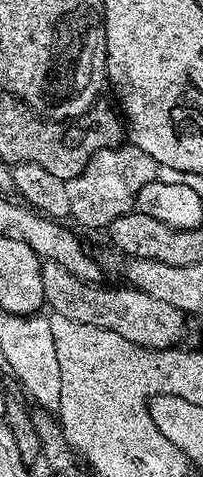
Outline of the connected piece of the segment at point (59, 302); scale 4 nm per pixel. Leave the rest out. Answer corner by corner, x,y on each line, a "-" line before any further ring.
44,261
42,268
42,287
45,291
44,303
48,309
67,320
81,324
92,324
105,331
114,332
130,343
152,350
166,350
176,347
186,328
187,316
183,310
174,308
165,300
154,299
148,293
132,286
107,288
100,283
86,282
73,277
67,269
55,261

